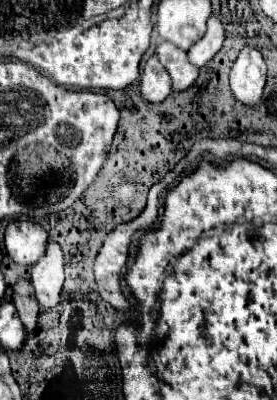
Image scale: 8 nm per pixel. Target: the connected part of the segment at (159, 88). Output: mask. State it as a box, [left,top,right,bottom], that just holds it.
[141,54,171,102]

